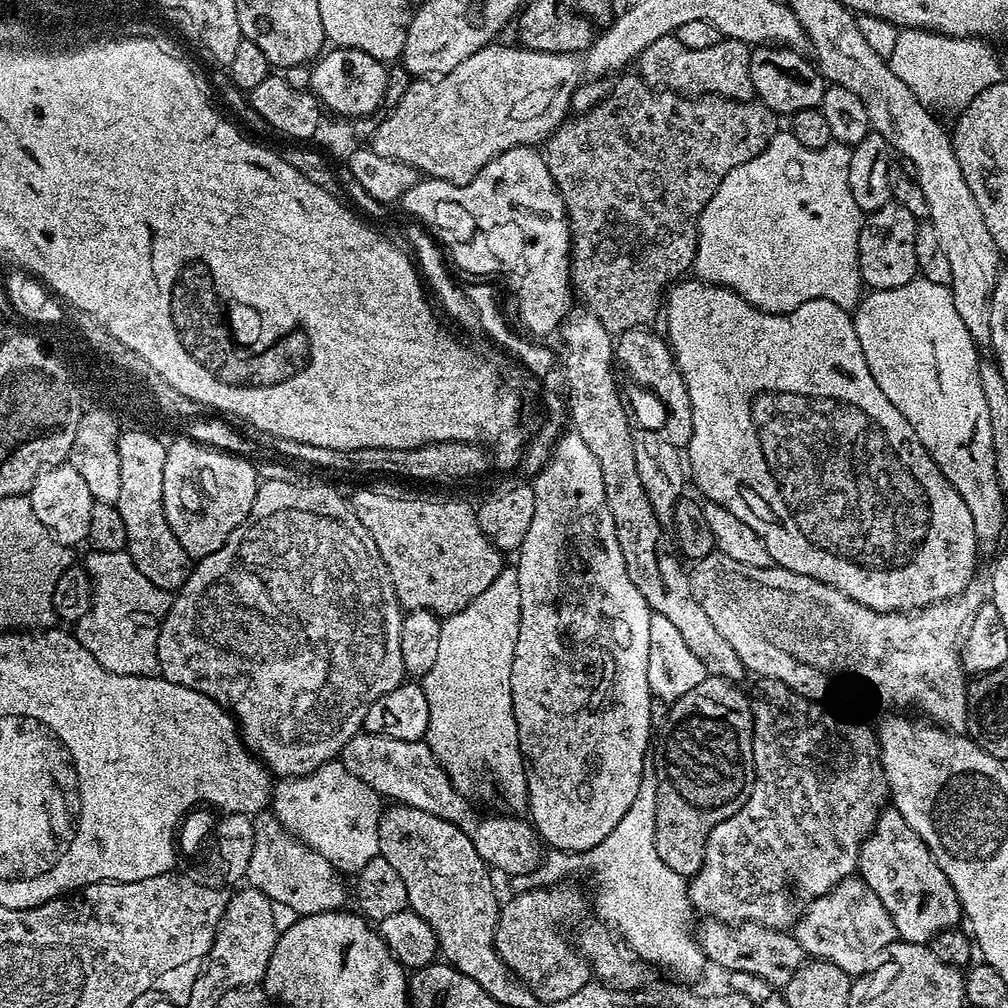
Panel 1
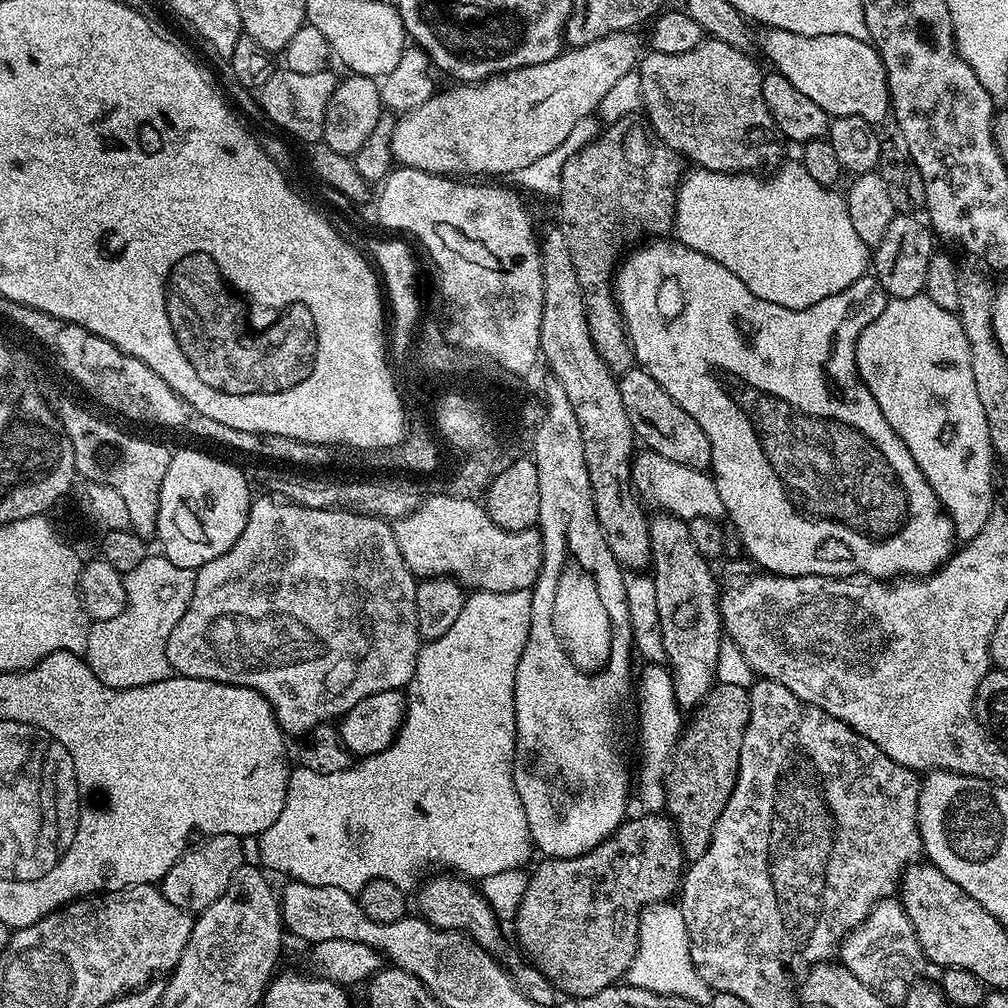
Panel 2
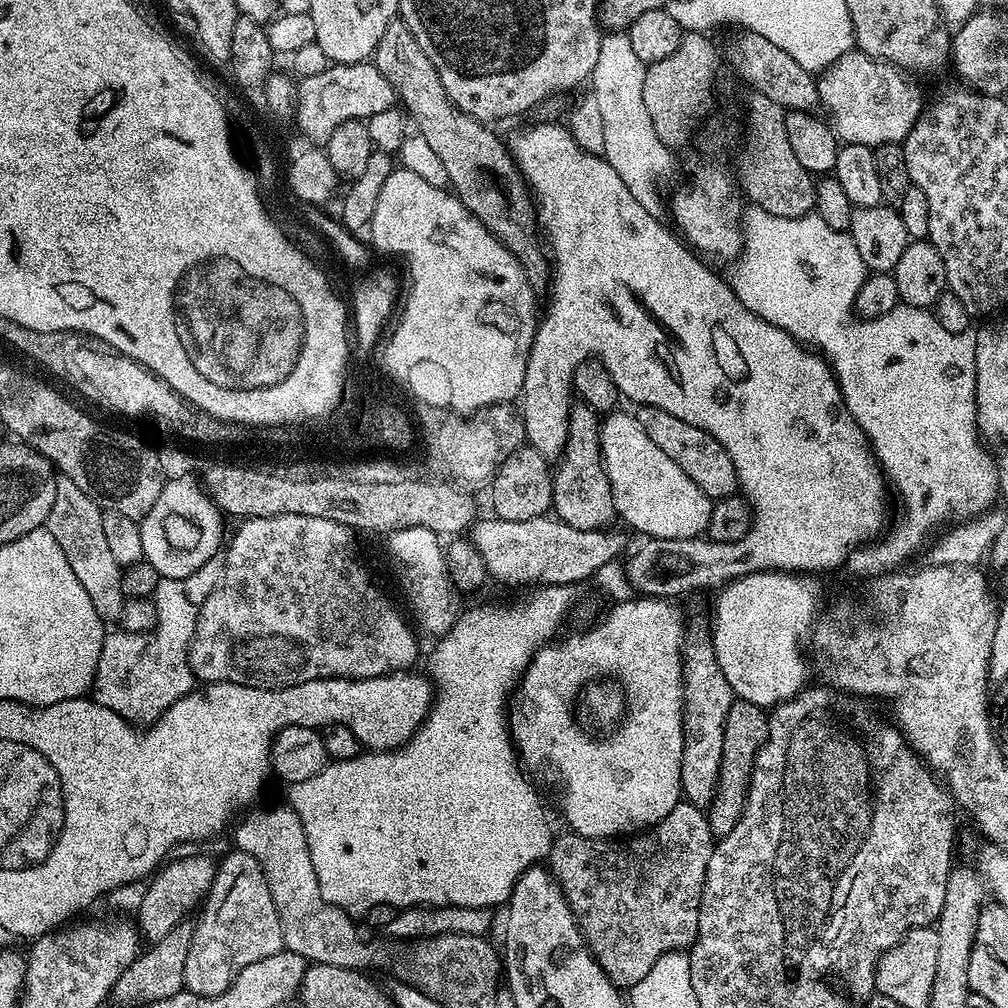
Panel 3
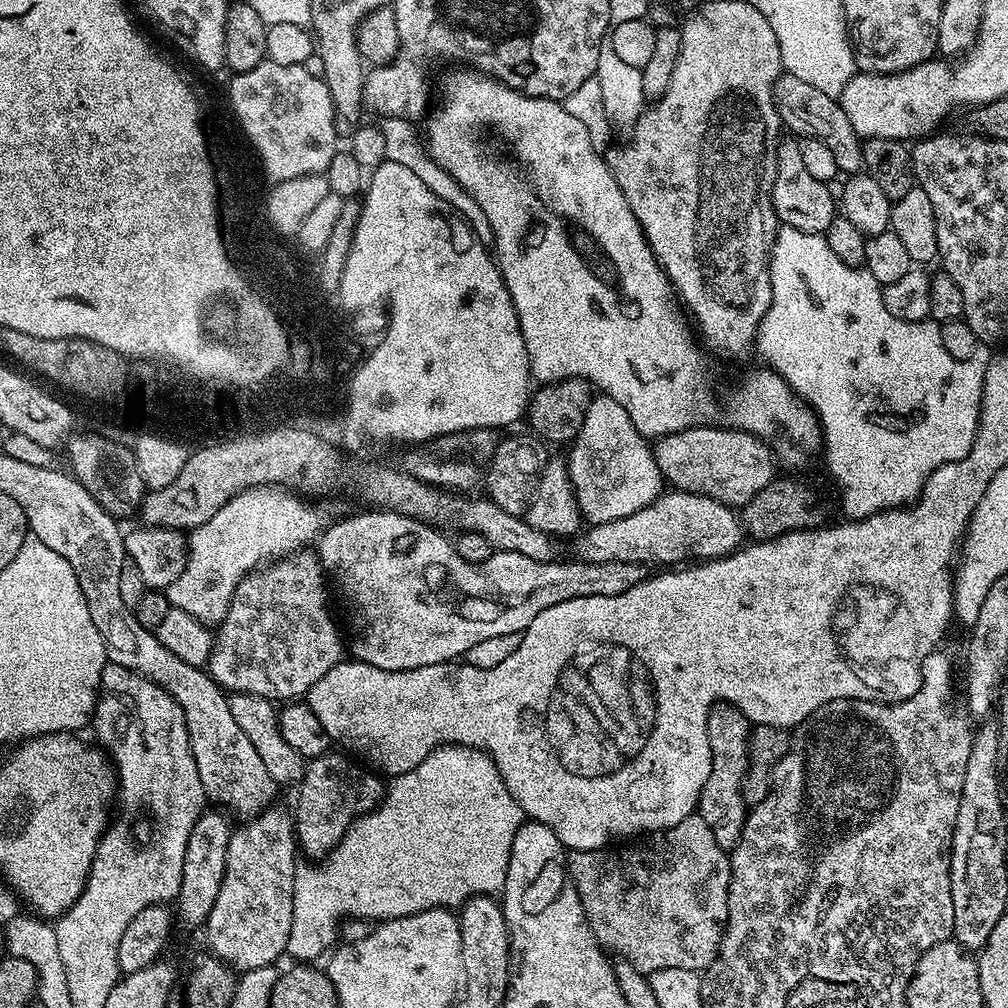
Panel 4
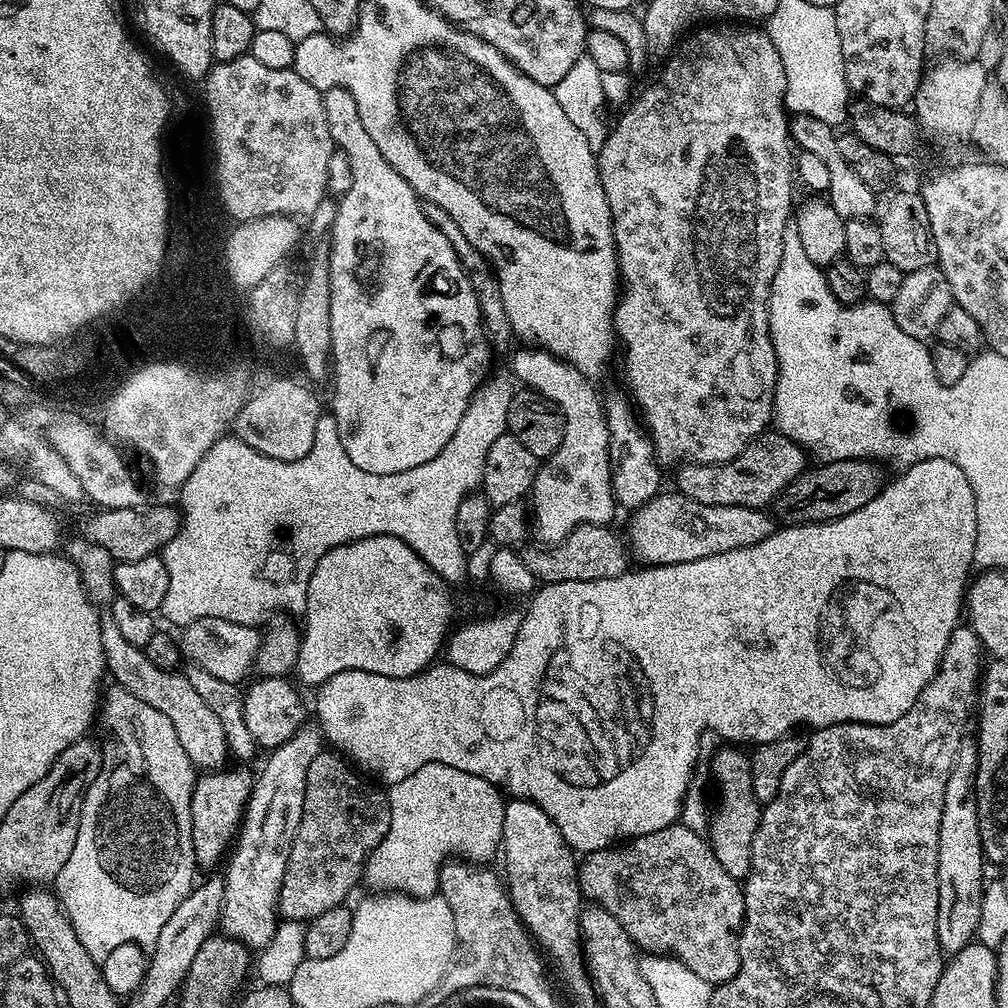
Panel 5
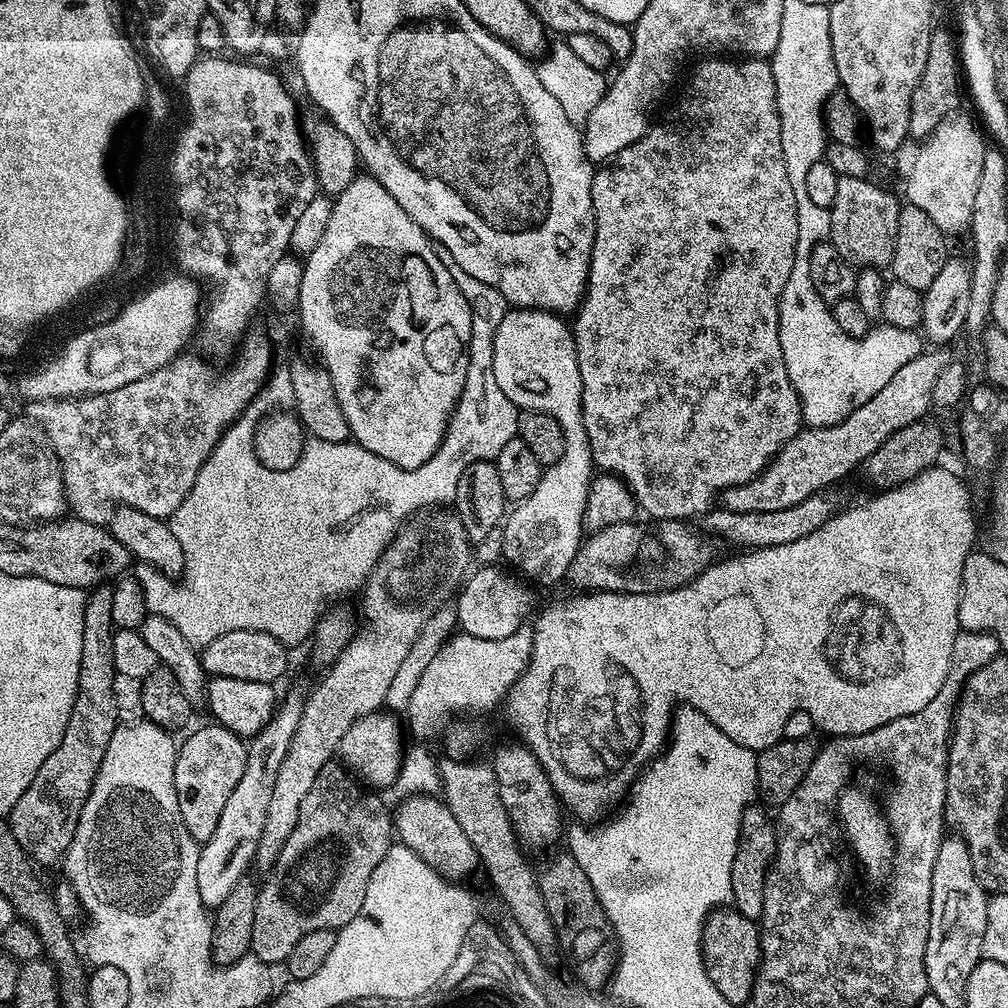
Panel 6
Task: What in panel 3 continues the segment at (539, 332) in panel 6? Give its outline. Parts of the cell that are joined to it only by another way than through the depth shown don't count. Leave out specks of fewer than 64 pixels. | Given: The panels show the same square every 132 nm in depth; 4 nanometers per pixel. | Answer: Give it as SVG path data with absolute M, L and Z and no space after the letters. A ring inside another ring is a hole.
M613 410L600 425L600 457L610 478L616 515L644 538L694 539L707 533L714 501L654 442L631 411Z

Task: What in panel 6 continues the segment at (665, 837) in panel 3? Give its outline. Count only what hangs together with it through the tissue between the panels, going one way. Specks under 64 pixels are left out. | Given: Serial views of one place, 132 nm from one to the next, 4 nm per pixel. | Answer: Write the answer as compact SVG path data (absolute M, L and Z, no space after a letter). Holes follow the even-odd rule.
M728 906L713 911L704 922L702 951L706 974L710 982L718 986L718 994L726 998L729 1006L743 1006L750 998L756 971L760 969L760 929L757 921Z

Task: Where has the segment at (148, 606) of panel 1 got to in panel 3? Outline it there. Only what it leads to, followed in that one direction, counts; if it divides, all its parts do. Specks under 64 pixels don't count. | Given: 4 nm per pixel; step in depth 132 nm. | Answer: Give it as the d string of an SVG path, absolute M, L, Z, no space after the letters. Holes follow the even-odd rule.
M219 563L203 564L197 572L181 580L161 579L156 588L154 603L156 606L156 624L148 632L128 632L117 630L109 631L104 638L102 654L98 654L98 670L92 683L90 692L96 701L118 714L124 720L137 726L147 726L153 720L158 720L160 715L178 698L188 696L197 687L198 681L192 673L188 661L188 647L194 638L194 630L198 626L200 607L210 598L210 594L221 583L222 568Z

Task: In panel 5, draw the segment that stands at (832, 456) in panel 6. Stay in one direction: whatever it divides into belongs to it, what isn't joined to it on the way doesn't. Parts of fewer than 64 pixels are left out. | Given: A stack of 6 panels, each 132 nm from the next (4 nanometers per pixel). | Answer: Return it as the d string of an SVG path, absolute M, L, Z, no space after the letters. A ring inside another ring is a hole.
M778 430L765 431L764 435L753 440L746 446L746 450L742 450L742 454L738 454L738 458L734 458L725 464L690 464L685 463L679 469L680 472L676 476L675 487L681 496L689 496L703 504L713 504L714 506L746 506L747 508L767 509L768 503L775 501L780 493L784 491L788 485L793 484L803 472L806 470L804 464L805 449L799 444L795 444L790 438L786 438Z

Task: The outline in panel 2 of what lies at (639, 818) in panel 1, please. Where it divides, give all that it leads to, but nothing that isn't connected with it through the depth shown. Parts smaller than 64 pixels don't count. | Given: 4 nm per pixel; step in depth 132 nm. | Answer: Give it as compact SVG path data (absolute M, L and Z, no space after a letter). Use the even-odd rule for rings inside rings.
M648 662L643 666L645 668L638 672L638 688L640 684L640 708L644 711L644 756L648 759L648 765L645 766L644 777L640 780L640 800L648 807L649 813L656 814L665 807L666 769L670 764L670 753L680 739L682 709L674 694L671 671L660 662ZM672 902L649 904L640 913L640 945L636 947L636 956L628 968L627 983L634 988L650 990L663 996L681 996L696 1001L697 1005L709 1003L710 989L698 974L690 958L690 942L686 922L679 907Z

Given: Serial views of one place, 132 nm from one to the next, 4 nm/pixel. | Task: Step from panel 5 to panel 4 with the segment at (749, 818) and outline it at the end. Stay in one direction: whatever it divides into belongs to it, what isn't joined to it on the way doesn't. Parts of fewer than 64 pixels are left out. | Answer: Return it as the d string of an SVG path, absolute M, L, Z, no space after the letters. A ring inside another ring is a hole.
M723 702L710 710L706 722L706 734L710 742L710 778L706 778L706 786L702 786L698 815L710 826L710 834L714 834L714 842L725 850L736 847L744 829L746 805L744 802L744 779L748 769L748 738L750 725L748 719L733 704Z

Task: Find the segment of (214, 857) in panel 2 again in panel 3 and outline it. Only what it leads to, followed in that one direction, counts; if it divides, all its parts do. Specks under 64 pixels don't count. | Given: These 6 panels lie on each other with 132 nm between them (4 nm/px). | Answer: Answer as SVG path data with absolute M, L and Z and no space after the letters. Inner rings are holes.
M184 856L181 860L169 859L147 881L144 888L144 897L138 909L140 915L138 931L141 937L148 942L166 938L166 934L170 934L170 930L174 930L178 922L189 919L192 913L188 912L197 911L198 905L207 897L208 891L217 880L216 864L208 856Z

